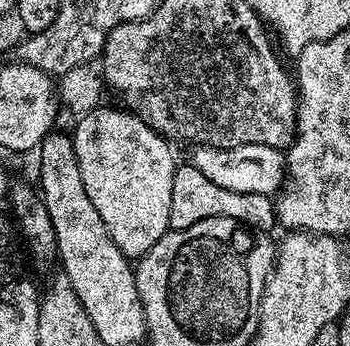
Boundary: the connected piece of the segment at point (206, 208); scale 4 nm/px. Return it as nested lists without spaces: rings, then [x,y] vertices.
[[[192,163],[179,164],[172,175],[172,207],[168,211],[170,229],[192,227],[192,223],[200,223],[200,219],[213,217],[236,219],[251,231],[270,231],[266,229],[276,225],[276,205],[264,195],[244,195],[240,191],[228,191],[228,187],[216,187],[216,183],[200,175]]]

